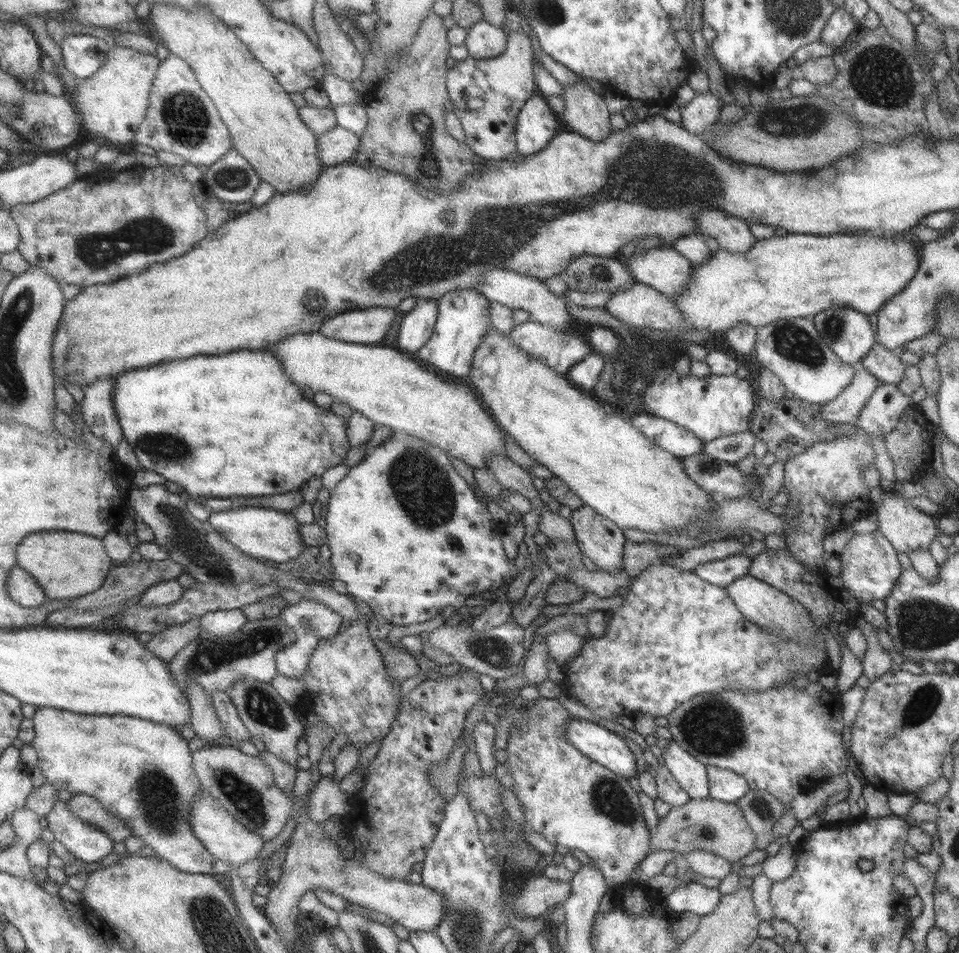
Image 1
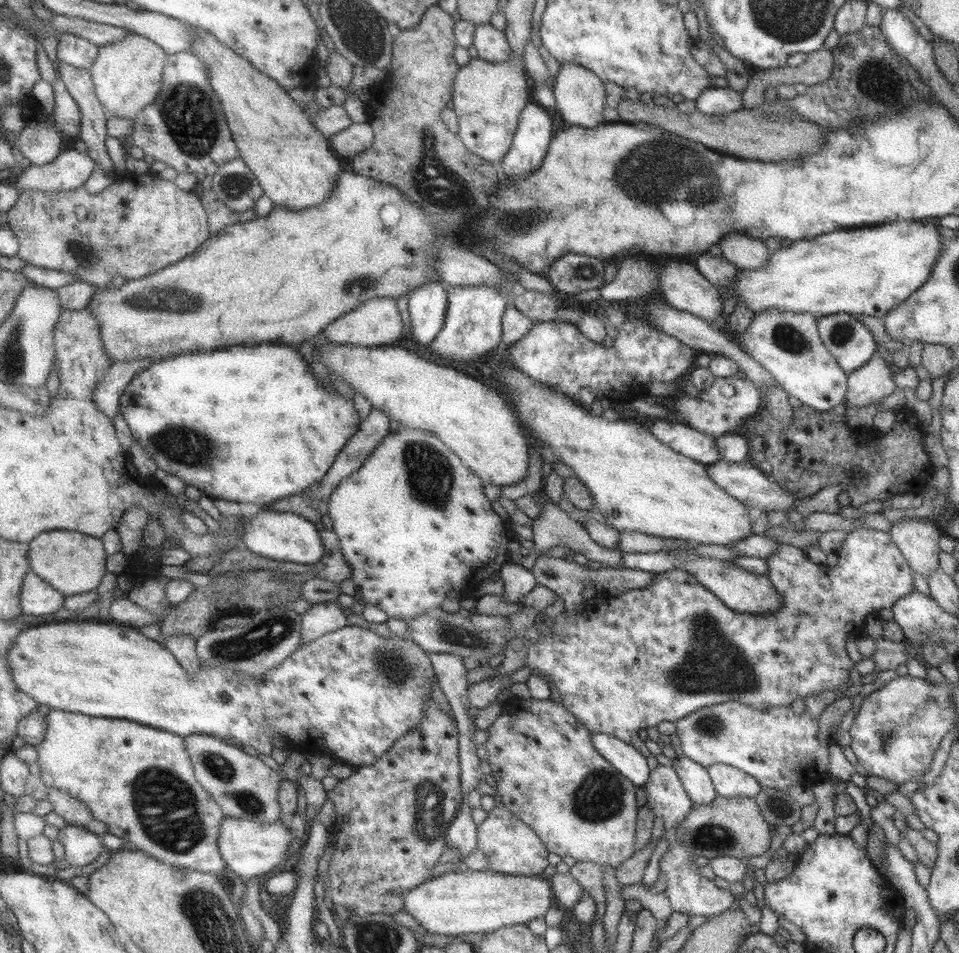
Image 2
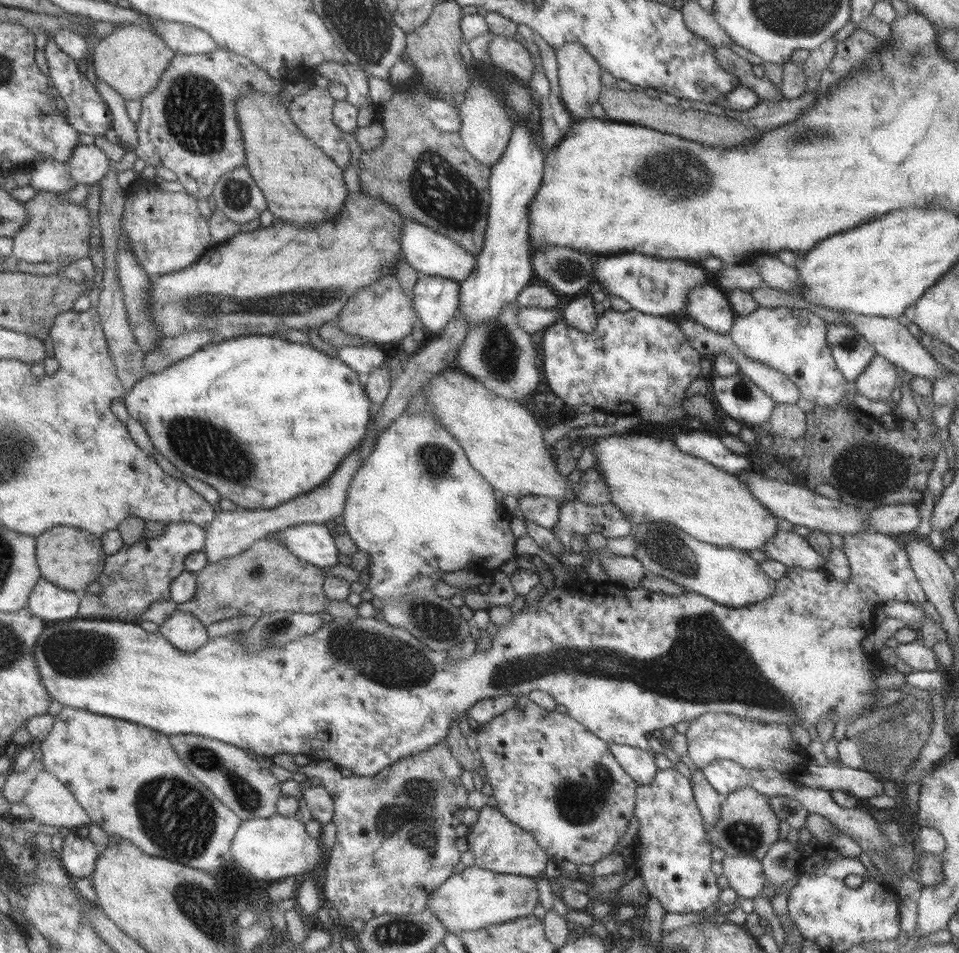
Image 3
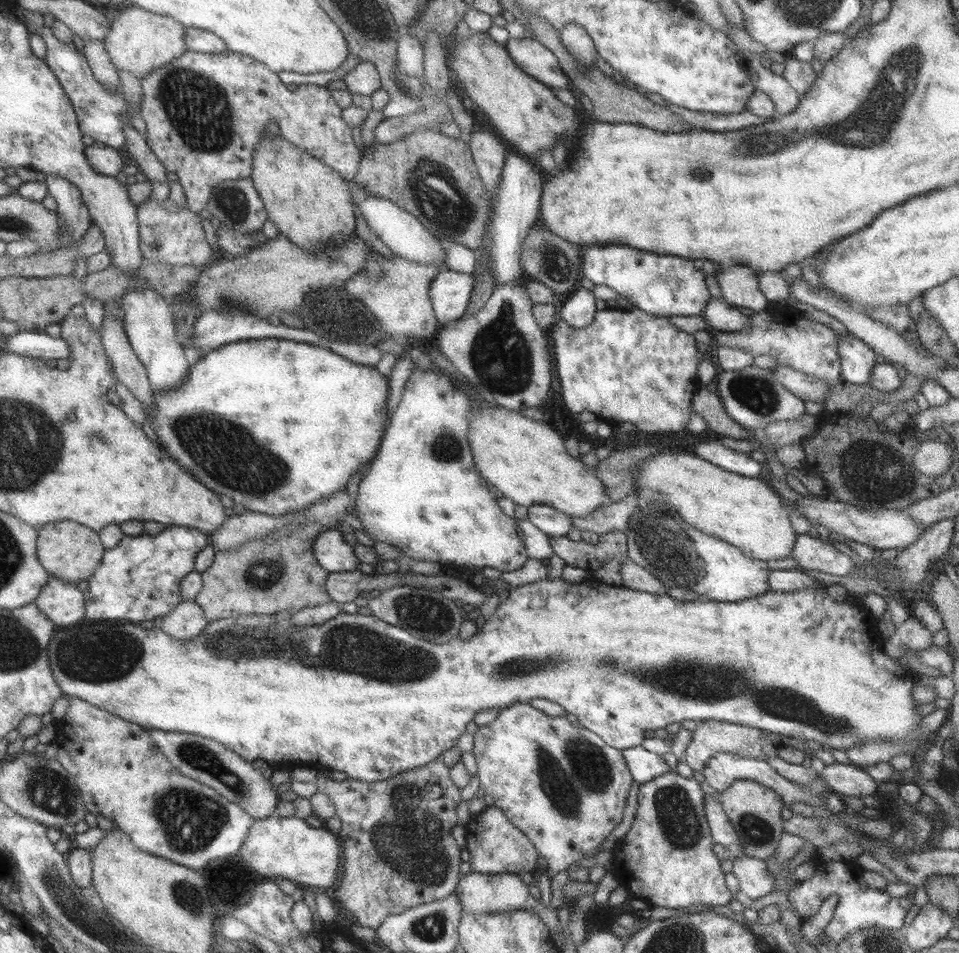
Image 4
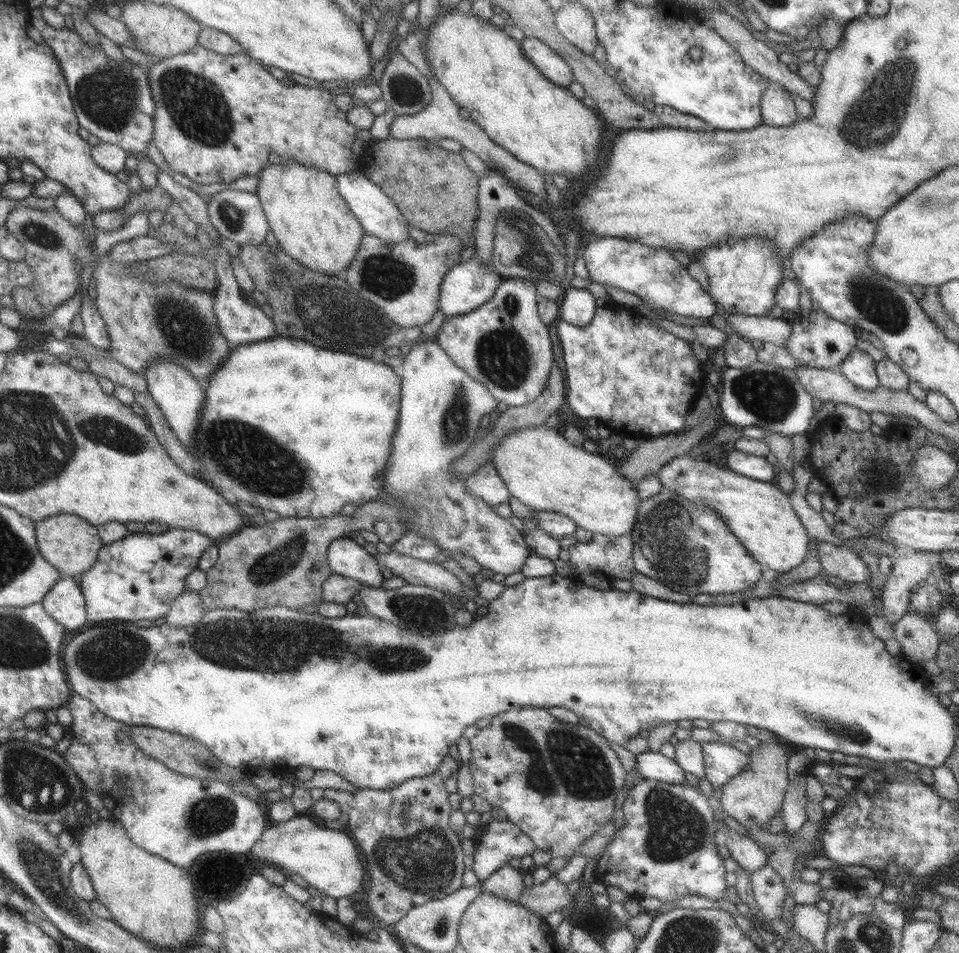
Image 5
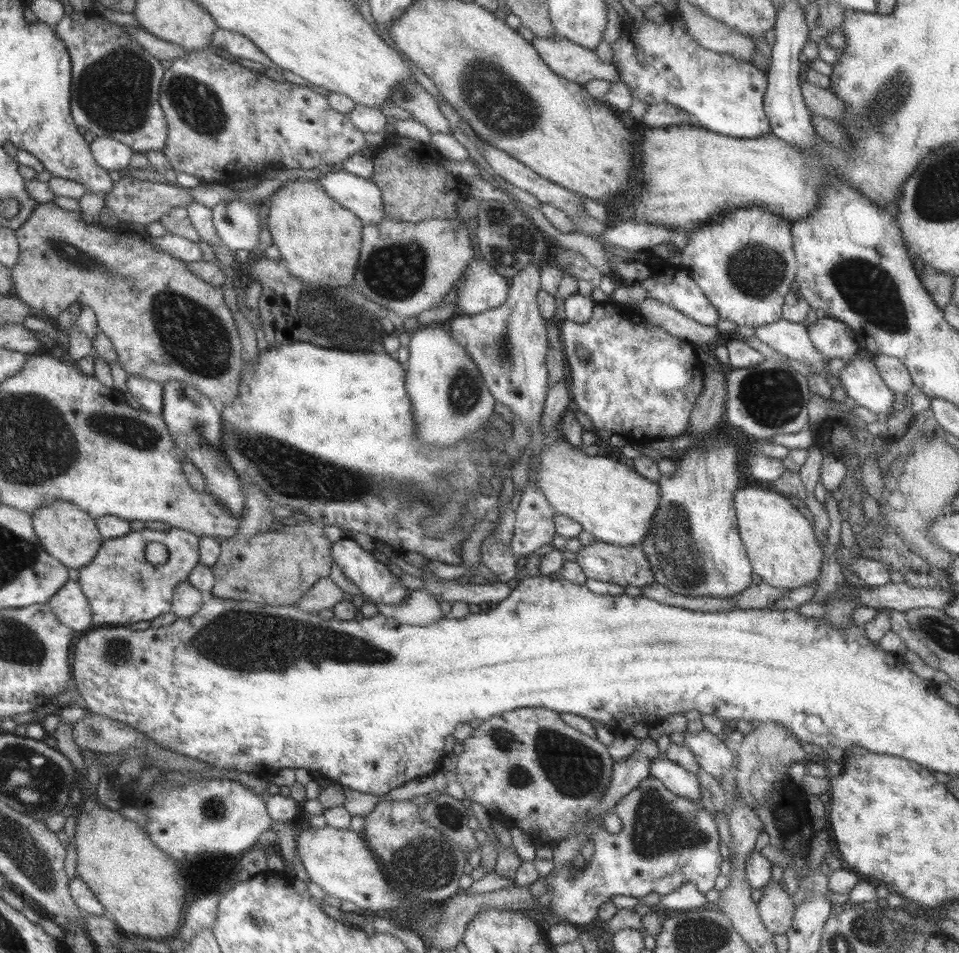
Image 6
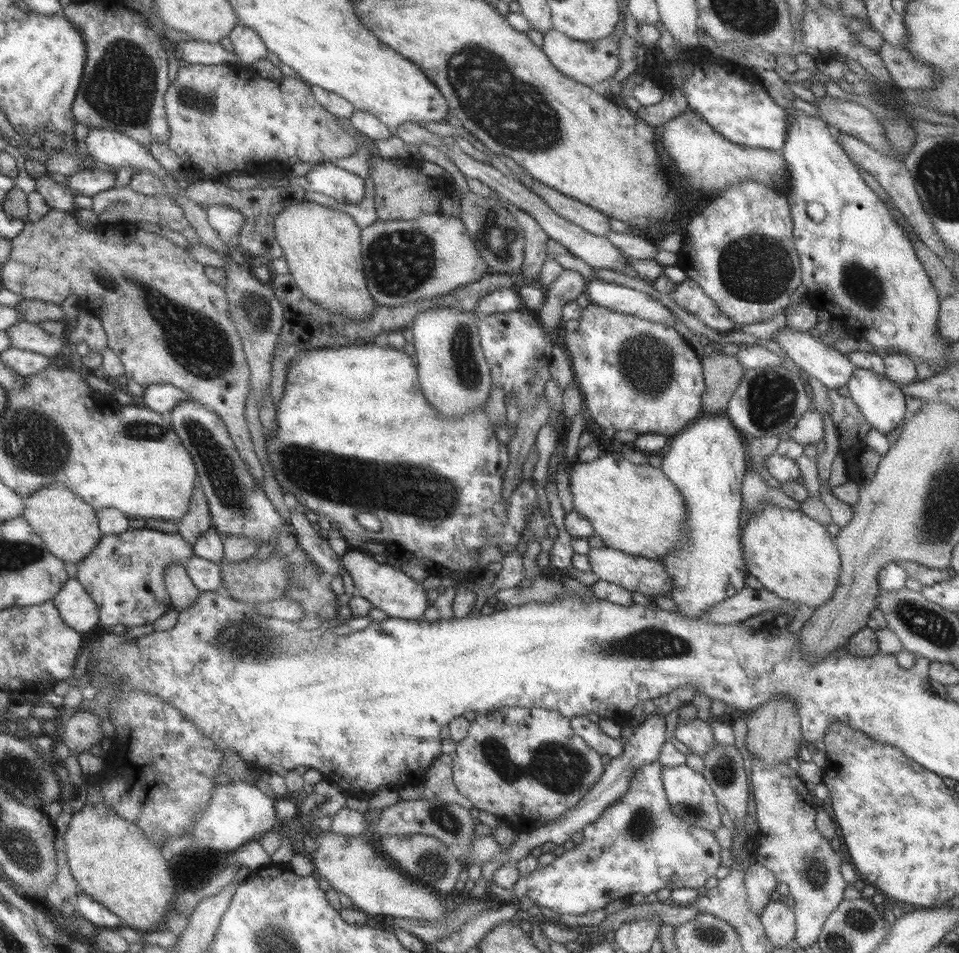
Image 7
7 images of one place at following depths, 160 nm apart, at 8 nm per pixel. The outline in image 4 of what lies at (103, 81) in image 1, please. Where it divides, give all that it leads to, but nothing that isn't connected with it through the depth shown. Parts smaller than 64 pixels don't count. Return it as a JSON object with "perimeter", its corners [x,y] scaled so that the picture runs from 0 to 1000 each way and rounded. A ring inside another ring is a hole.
{"perimeter":[[[137,5],[137,8],[124,10],[115,25],[116,29],[105,44],[109,56],[114,58],[116,68],[121,75],[130,75],[145,84],[168,71],[169,68],[187,61],[193,55],[193,43],[191,43],[193,28],[177,17],[160,15]]]}

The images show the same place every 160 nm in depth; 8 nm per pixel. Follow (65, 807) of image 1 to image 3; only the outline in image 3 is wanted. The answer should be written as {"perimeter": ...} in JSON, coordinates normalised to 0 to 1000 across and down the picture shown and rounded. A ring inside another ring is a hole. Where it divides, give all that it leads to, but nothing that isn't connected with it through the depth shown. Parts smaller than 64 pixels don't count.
{"perimeter":[[[71,874],[65,879],[65,893],[62,899],[63,906],[76,921],[93,921],[102,894],[92,876],[82,877]]]}

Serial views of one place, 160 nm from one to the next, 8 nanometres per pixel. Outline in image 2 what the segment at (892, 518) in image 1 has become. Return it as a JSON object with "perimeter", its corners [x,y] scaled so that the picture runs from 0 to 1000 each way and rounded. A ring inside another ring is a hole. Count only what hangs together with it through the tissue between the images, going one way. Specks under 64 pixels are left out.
{"perimeter":[[[937,545],[929,549],[926,560],[952,600],[967,607],[979,596],[978,568],[982,562],[967,545]]]}

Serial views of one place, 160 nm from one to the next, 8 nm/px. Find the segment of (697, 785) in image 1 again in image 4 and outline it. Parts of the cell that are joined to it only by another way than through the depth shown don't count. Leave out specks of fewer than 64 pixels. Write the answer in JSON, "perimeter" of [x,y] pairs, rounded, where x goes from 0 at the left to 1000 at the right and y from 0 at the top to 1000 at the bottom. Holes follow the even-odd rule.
{"perimeter":[[[735,834],[734,853],[743,884],[756,888],[761,894],[760,900],[775,898],[767,874],[748,836]]]}

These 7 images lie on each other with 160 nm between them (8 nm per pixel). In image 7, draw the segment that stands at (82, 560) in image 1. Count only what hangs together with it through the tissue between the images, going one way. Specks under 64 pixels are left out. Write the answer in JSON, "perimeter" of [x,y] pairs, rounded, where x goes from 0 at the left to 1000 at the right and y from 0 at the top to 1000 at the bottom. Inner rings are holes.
{"perimeter":[[[54,506],[38,514],[24,525],[24,529],[25,546],[34,555],[34,559],[43,565],[47,576],[66,590],[80,593],[97,578],[106,565],[99,536],[63,506]]]}

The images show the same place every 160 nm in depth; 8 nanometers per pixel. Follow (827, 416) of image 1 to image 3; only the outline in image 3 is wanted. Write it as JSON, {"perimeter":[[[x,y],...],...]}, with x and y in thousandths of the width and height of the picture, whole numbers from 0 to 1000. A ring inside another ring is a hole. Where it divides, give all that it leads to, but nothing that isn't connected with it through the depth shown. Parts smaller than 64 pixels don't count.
{"perimeter":[[[911,370],[908,380],[894,393],[889,400],[893,411],[902,416],[906,420],[924,422],[925,418],[929,416],[931,407],[937,404],[938,389],[932,384],[929,379],[926,379],[922,374]]]}

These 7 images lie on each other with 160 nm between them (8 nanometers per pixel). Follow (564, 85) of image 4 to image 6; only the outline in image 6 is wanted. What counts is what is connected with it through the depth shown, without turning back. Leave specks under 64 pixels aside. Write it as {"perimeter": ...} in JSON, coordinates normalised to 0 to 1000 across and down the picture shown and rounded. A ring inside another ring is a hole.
{"perimeter":[[[556,39],[553,46],[572,73],[593,86],[608,89],[616,83],[635,87],[644,85],[639,68],[627,65],[619,51],[610,51],[591,41],[577,39]]]}

